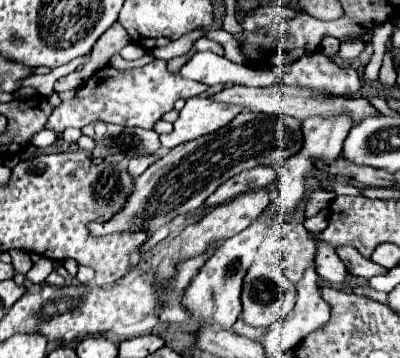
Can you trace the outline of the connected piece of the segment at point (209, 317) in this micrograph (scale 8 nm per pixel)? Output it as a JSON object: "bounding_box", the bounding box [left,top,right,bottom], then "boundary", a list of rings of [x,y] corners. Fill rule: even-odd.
{"bounding_box":[183,215,285,327],"boundary":[[[273,215],[273,217],[259,217],[253,225],[249,225],[245,231],[225,239],[217,251],[213,253],[213,257],[203,265],[203,269],[195,275],[195,279],[191,281],[191,285],[185,289],[185,297],[183,297],[183,305],[193,311],[195,317],[201,317],[209,323],[221,325],[221,327],[231,327],[239,315],[241,315],[241,283],[243,277],[249,269],[249,265],[255,261],[257,255],[257,245],[261,245],[261,241],[273,231],[273,227],[277,223],[283,223],[285,217],[283,215]]]}

